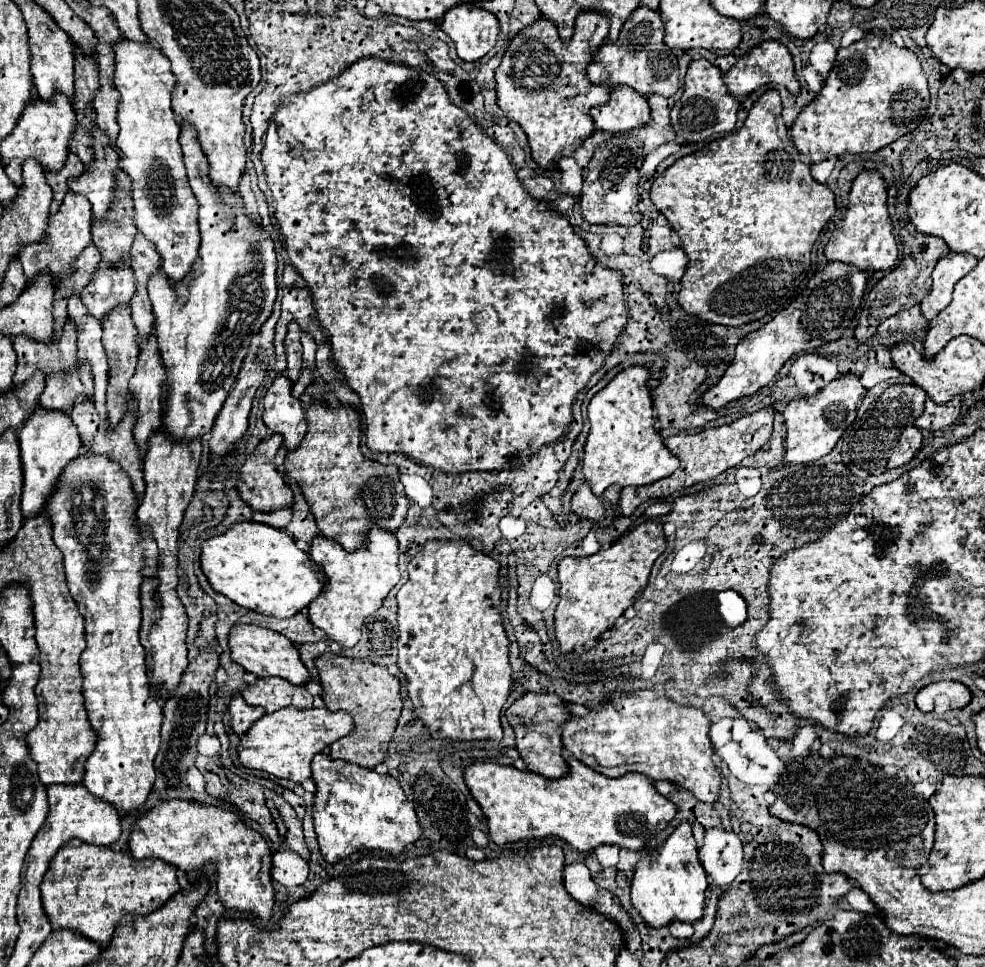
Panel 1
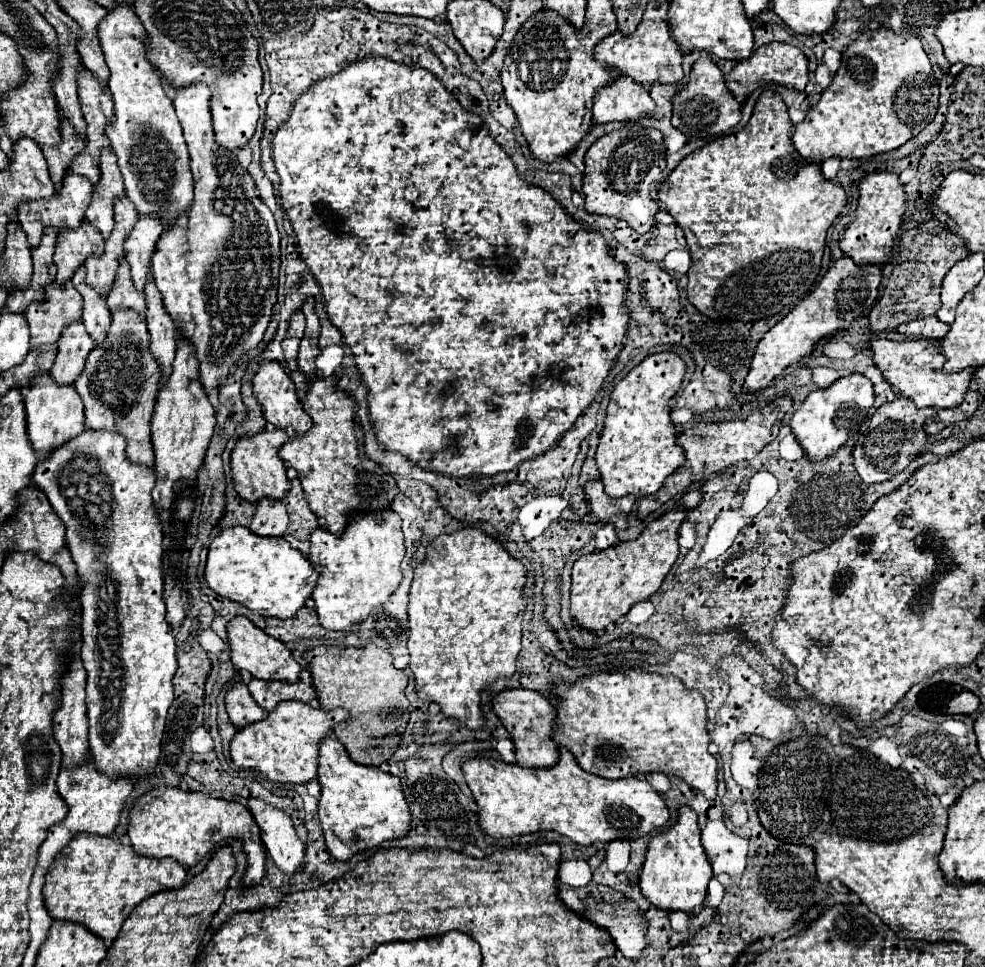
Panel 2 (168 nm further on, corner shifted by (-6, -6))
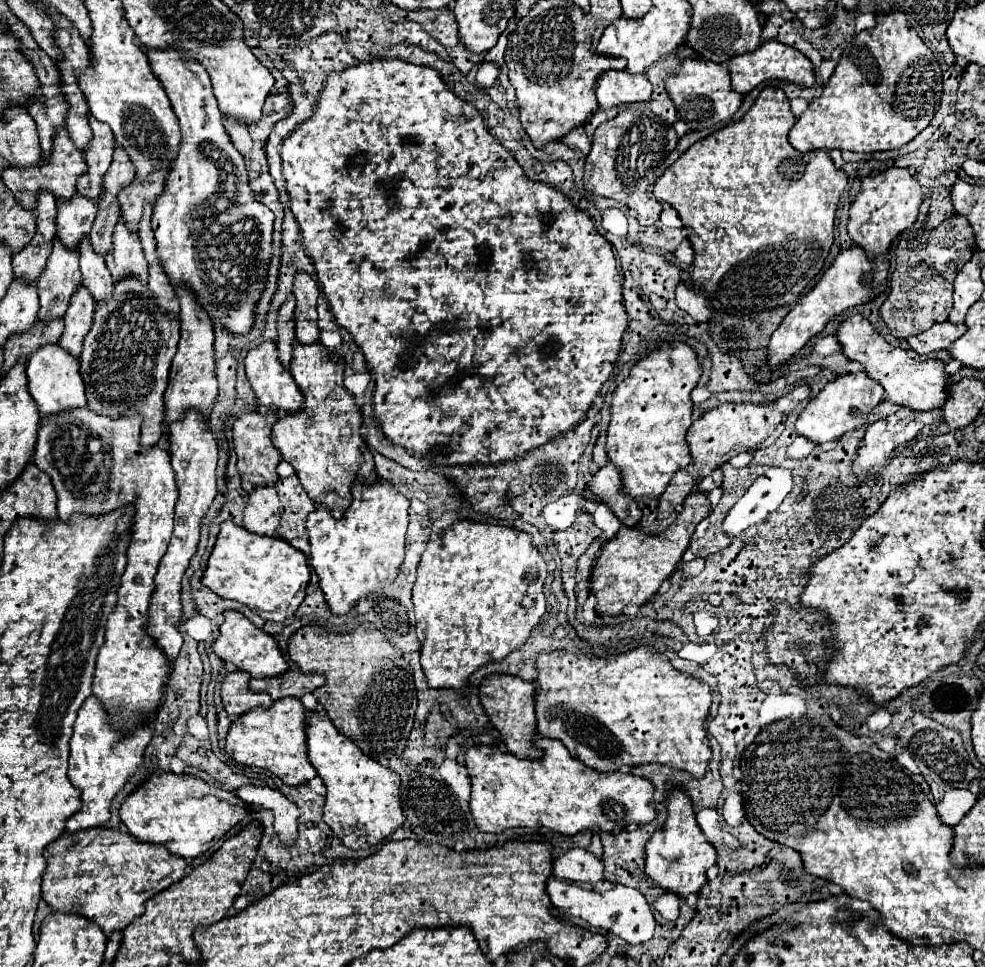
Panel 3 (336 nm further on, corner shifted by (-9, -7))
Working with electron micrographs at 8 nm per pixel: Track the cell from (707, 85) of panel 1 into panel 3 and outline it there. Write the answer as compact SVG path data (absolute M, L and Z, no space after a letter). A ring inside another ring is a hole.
M685 59L683 69L677 75L669 75L665 85L669 97L675 103L677 119L681 119L689 131L727 125L741 105L741 95L731 89L729 73L721 65L715 65L705 59Z

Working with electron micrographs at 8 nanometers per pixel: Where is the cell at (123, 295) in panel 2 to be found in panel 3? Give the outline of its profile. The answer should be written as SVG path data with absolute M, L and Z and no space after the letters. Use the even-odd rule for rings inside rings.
M119 221L115 227L113 251L105 257L105 261L113 275L113 283L119 283L121 279L137 279L141 283L147 283L149 279L141 241L123 225L123 221Z

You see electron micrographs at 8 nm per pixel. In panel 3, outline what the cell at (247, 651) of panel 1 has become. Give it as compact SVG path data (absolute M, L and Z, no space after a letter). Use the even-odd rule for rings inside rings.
M225 611L223 613L223 623L219 627L219 637L213 643L213 651L225 661L233 663L237 669L247 671L251 677L273 677L273 675L283 675L283 671L289 669L289 663L285 661L277 641L269 637L269 633L261 631L255 627L245 615Z

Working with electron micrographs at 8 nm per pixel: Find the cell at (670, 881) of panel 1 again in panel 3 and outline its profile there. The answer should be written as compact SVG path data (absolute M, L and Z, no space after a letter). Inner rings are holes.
M679 789L671 791L667 809L669 809L669 817L663 829L655 831L645 847L645 873L663 891L675 893L685 899L693 893L699 893L701 885L707 881L705 875L707 869L713 867L717 861L717 853L713 845L705 839L701 827L697 825L691 799L683 791Z

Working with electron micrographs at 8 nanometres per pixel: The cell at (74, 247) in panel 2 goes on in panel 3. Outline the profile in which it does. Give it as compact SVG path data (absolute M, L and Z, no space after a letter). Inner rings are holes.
M73 195L73 199L57 203L57 211L57 239L73 251L79 247L81 239L89 237L97 217L97 205L83 195Z

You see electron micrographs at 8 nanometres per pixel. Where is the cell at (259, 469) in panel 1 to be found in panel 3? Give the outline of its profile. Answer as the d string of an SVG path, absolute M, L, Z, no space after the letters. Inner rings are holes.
M269 409L267 413L259 413L259 411L241 411L235 425L233 425L233 445L235 445L235 453L237 453L237 469L241 475L241 483L243 489L247 493L251 493L257 487L269 487L269 485L277 485L277 465L281 463L281 453L273 447L271 443L271 431L273 425L277 423L277 411Z

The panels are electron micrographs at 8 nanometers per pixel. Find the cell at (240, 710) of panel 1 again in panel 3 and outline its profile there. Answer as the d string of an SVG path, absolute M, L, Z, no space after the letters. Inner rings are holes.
M235 671L235 673L229 673L221 683L221 699L223 699L225 711L233 721L255 707L269 709L273 705L267 693L253 693L249 689L249 681L251 681L249 673Z

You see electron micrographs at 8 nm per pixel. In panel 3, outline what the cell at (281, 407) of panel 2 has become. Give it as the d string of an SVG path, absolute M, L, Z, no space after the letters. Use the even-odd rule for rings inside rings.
M265 341L245 357L247 379L261 405L285 413L303 409L303 395L291 373L277 359L277 345Z

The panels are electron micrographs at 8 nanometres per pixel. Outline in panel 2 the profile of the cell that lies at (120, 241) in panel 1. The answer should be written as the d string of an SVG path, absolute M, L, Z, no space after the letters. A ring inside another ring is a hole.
M112 146L102 148L100 156L100 180L98 186L92 190L90 206L86 208L86 218L102 232L104 238L110 236L110 230L114 228L114 208L112 202L116 196L124 194L124 182L118 168L118 158L112 150Z

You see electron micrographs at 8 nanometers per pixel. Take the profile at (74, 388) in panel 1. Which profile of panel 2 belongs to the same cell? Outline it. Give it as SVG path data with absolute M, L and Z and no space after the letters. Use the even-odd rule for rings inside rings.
M82 320L70 322L66 330L62 330L62 338L58 340L58 354L52 366L52 378L58 384L74 384L82 366L86 362L86 354L94 348L94 340L86 332Z

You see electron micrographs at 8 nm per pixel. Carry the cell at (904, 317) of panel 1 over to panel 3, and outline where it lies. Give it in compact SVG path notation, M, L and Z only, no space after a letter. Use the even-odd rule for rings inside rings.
M949 321L945 323L937 323L933 325L931 329L927 329L925 333L919 333L919 335L911 335L907 337L907 343L913 351L917 353L933 353L933 351L939 351L939 349L949 349L951 343L961 337L965 333L965 323L959 323L959 325L953 325Z

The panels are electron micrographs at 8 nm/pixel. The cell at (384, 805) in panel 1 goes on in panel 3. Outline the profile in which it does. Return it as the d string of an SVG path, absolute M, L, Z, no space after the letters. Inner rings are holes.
M325 713L309 715L307 747L309 759L327 787L323 819L345 847L369 849L405 823L405 813L399 797L401 781L395 771L383 767L375 759L369 759L343 733L335 729Z

